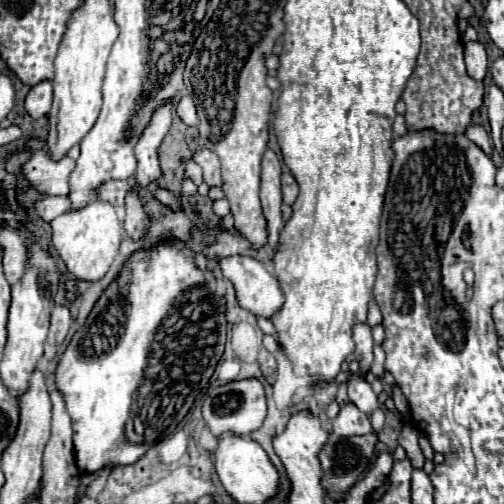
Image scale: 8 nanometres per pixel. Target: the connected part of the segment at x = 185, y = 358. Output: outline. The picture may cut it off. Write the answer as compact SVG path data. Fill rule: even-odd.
M166 241L150 251L140 249L130 257L130 261L124 265L120 277L108 285L104 295L96 301L92 313L88 315L84 327L80 327L72 341L68 343L64 355L58 361L58 367L54 371L54 385L60 391L60 395L66 401L66 409L72 417L72 429L74 429L74 453L76 453L76 463L82 473L96 473L104 467L118 467L118 465L132 465L136 463L154 443L170 435L176 425L184 419L184 415L190 411L196 395L200 389L208 383L208 379L214 373L216 363L220 361L224 353L224 343L226 343L226 317L224 317L224 299L216 297L214 291L210 289L210 283L206 281L206 273L194 263L194 255L188 251L186 243L182 241Z

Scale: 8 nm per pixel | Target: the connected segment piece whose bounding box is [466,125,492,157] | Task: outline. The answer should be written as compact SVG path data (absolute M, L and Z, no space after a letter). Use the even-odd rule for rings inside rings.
M470 125L470 129L466 131L466 137L468 137L472 143L476 143L486 155L492 157L492 141L490 141L488 133L484 131L484 127L480 127L480 125Z

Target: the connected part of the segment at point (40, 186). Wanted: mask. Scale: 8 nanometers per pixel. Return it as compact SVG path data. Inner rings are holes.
M38 149L22 165L22 175L36 191L44 195L66 195L68 177L72 169L74 169L74 159L70 159L68 155L56 161L52 159L50 151Z

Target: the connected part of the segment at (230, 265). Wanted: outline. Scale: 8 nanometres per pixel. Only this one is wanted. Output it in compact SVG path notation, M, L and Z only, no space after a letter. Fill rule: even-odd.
M230 255L230 257L218 257L218 265L224 273L226 279L232 281L234 289L236 289L236 299L238 305L252 311L258 317L270 317L278 307L282 307L282 289L278 289L278 281L276 277L254 257L248 255Z

